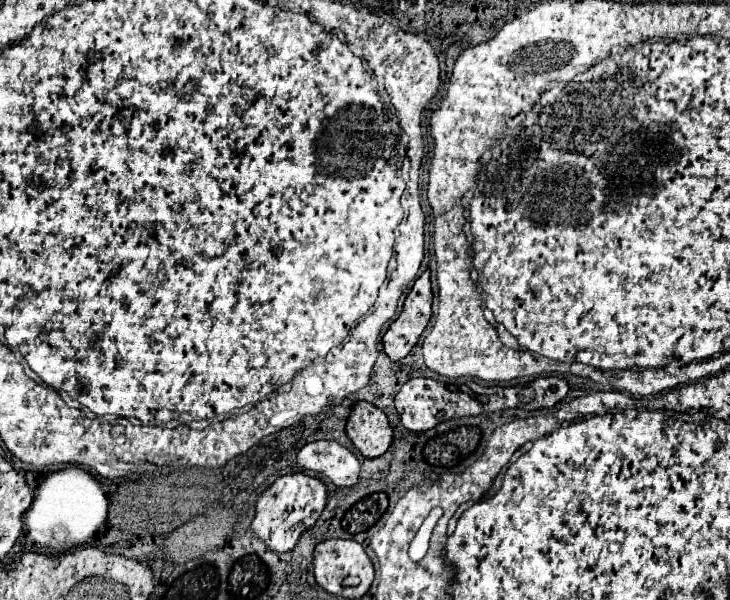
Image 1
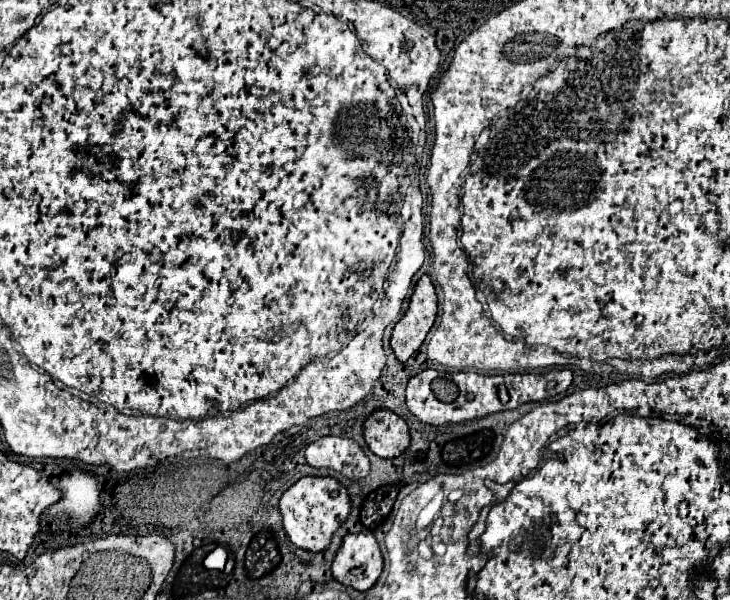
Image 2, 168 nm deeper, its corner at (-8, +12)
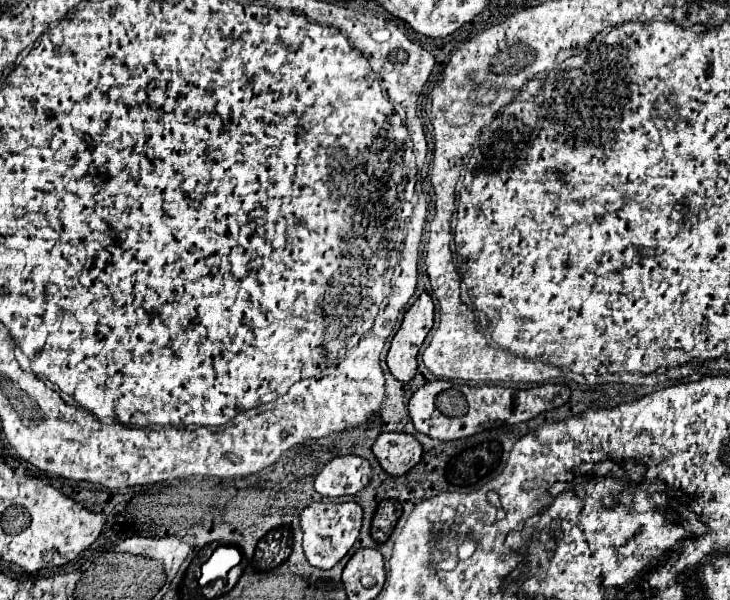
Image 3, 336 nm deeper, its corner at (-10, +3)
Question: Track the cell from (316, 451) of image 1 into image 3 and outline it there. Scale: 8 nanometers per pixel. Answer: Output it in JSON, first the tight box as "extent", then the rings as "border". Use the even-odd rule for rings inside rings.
{"extent":[315,455,371,497],"border":[[[357,455],[335,457],[315,477],[315,491],[323,497],[343,497],[363,491],[371,481],[371,465]]]}

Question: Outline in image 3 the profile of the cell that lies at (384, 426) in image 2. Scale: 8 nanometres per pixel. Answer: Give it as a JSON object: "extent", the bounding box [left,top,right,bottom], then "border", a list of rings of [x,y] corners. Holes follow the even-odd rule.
{"extent":[373,433,423,477],"border":[[[381,433],[373,445],[373,453],[379,465],[393,477],[405,475],[413,469],[421,457],[423,447],[421,443],[407,433]]]}

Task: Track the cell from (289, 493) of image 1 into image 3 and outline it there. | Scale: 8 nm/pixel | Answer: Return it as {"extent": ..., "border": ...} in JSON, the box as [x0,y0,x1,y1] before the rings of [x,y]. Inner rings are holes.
{"extent":[301,503,363,569],"border":[[[313,503],[301,513],[301,529],[303,529],[303,549],[305,557],[313,567],[331,569],[337,561],[341,561],[353,543],[359,537],[363,521],[363,509],[357,503]]]}

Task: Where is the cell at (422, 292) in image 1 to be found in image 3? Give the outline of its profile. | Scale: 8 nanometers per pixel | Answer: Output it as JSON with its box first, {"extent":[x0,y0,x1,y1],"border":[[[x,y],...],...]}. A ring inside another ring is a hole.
{"extent":[387,293,433,381],"border":[[[429,293],[405,311],[403,323],[391,341],[387,353],[387,367],[397,381],[411,381],[417,373],[417,353],[433,325],[433,301]]]}

